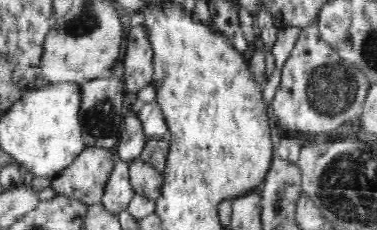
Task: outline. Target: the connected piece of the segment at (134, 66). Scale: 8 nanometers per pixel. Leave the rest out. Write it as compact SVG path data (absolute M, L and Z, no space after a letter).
M133 26L127 34L125 46L124 92L138 94L148 85L151 85L153 68L151 66L151 43L147 40L147 33L143 34L141 26Z

